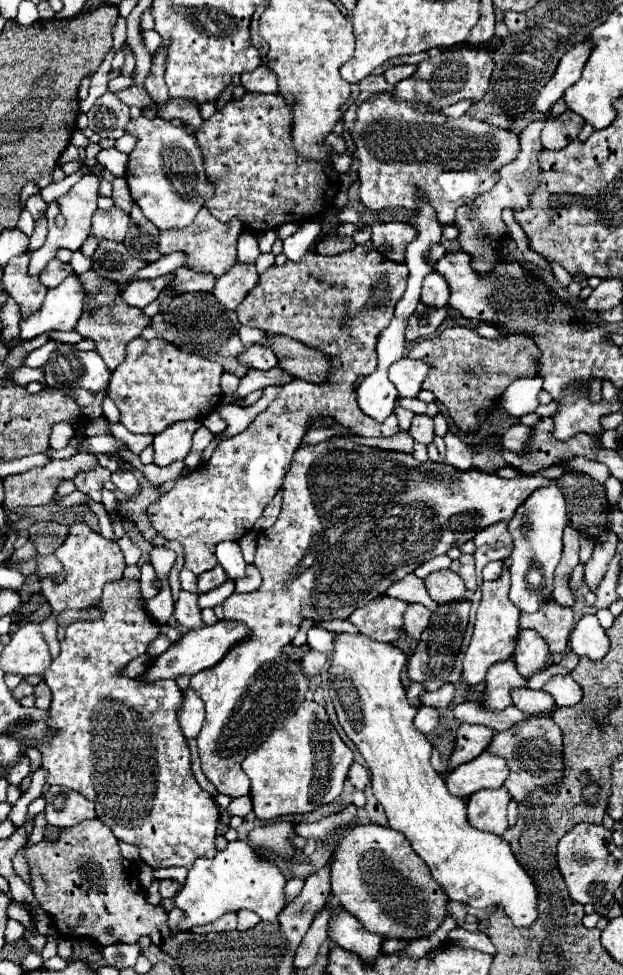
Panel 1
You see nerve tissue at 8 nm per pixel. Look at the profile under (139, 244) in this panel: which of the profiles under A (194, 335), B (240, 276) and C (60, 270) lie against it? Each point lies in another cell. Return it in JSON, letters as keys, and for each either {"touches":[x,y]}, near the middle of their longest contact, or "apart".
{"A":"apart","B":"apart","C":"apart"}

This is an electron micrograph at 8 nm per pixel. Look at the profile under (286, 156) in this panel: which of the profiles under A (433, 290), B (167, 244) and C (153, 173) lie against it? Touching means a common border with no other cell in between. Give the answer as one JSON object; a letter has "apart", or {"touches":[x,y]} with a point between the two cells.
{"A":"apart","B":{"touches":[225,222]},"C":{"touches":[204,169]}}

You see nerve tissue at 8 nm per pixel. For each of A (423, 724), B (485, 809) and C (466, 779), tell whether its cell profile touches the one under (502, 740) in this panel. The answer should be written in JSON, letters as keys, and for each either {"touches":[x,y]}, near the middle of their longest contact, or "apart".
{"A":"apart","B":{"touches":[507,791]},"C":{"touches":[504,760]}}

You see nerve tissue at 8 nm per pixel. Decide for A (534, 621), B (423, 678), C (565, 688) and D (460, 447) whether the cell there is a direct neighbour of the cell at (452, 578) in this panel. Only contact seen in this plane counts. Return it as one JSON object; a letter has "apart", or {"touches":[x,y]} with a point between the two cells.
{"A":"apart","B":{"touches":[453,601]},"C":"apart","D":"apart"}

